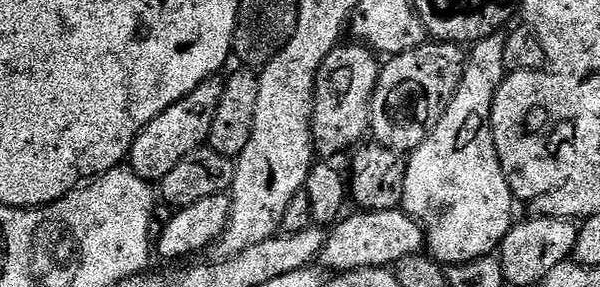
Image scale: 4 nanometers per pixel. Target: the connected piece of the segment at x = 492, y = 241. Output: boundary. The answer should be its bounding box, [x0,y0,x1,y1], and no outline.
[401,32,513,266]

